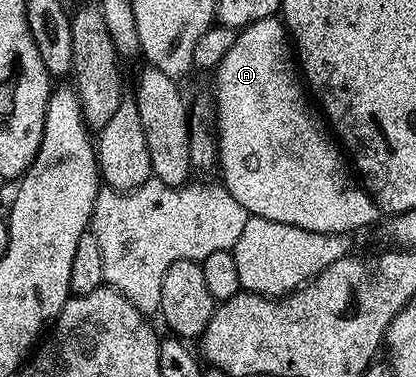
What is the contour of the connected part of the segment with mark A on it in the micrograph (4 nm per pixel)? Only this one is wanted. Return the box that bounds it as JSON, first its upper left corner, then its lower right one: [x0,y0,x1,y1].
[215,16,379,235]

